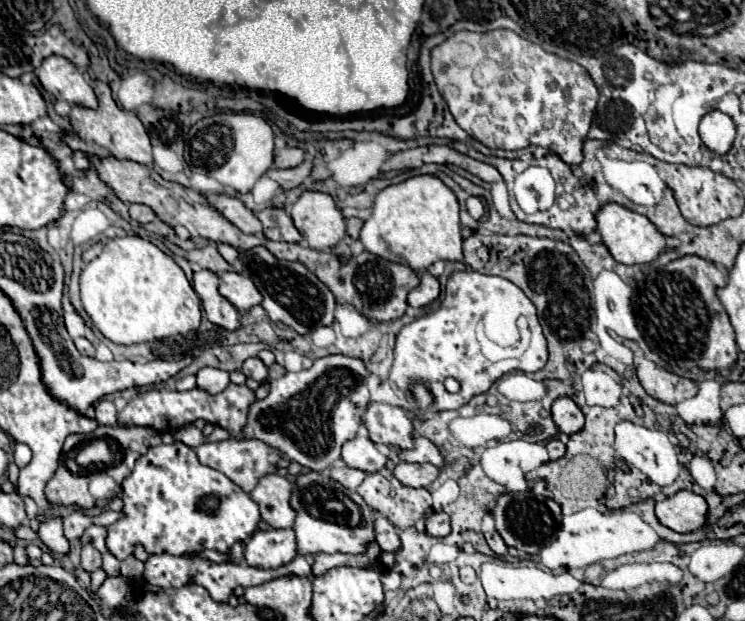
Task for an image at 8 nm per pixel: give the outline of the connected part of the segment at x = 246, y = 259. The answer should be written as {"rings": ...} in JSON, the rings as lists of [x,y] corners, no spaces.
{"rings":[[[256,246],[252,250],[240,250],[240,260],[252,268],[252,280],[260,294],[264,296],[262,308],[268,318],[274,322],[282,322],[296,330],[298,334],[310,334],[318,326],[332,326],[336,312],[336,298],[330,288],[320,282],[304,264],[276,260],[264,246]]]}

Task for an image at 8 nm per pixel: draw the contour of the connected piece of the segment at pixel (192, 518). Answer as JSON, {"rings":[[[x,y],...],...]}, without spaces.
{"rings":[[[182,442],[160,444],[148,450],[136,460],[132,474],[122,482],[122,518],[108,528],[106,548],[118,560],[128,558],[136,544],[142,544],[148,554],[172,554],[172,556],[192,556],[202,550],[226,552],[234,542],[244,542],[260,524],[260,512],[250,494],[240,490],[222,472],[208,468],[198,462],[192,448]]]}

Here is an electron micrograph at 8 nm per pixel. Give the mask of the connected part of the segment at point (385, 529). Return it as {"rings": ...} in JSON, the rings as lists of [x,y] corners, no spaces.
{"rings":[[[376,518],[376,542],[384,552],[398,552],[402,546],[396,528],[386,518]]]}

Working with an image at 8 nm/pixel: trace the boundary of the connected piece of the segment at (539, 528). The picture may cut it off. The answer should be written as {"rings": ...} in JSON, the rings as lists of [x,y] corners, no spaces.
{"rings":[[[530,490],[502,494],[492,512],[496,516],[496,530],[500,532],[504,542],[508,546],[524,550],[526,554],[538,554],[540,550],[536,548],[550,544],[560,530],[560,506],[556,506],[556,502],[550,498],[542,498],[540,502],[536,502],[536,494],[532,494]]]}

